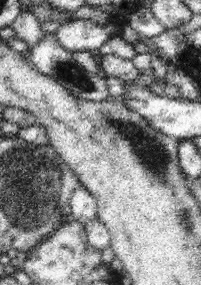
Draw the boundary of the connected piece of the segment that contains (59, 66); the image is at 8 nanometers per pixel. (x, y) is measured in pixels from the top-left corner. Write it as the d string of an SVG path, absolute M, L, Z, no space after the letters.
M44 32L44 36L37 44L30 45L30 50L27 53L20 53L28 63L34 65L40 73L48 75L48 77L56 79L62 87L67 88L72 94L78 98L83 98L88 101L106 101L109 100L109 86L105 75L99 71L95 75L87 73L82 66L72 58L72 51L65 49L57 39L55 33Z

